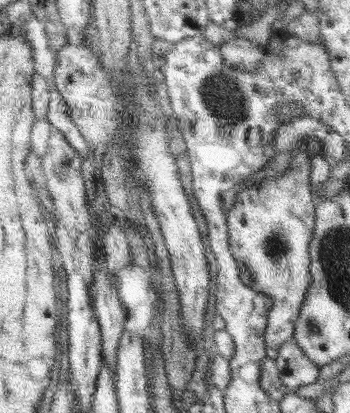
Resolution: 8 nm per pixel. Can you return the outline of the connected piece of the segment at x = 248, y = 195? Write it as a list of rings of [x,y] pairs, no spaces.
[[[302,139],[298,141],[296,149],[291,150],[291,160],[280,177],[272,177],[272,179],[262,181],[260,185],[245,187],[236,194],[232,209],[225,213],[230,251],[238,264],[239,278],[244,285],[268,296],[272,301],[264,337],[265,357],[273,360],[277,358],[279,347],[293,337],[295,321],[299,318],[298,312],[302,307],[305,293],[311,286],[309,272],[311,259],[308,246],[313,236],[317,203],[313,199],[309,183],[313,157],[306,152],[307,142],[308,139]]]

